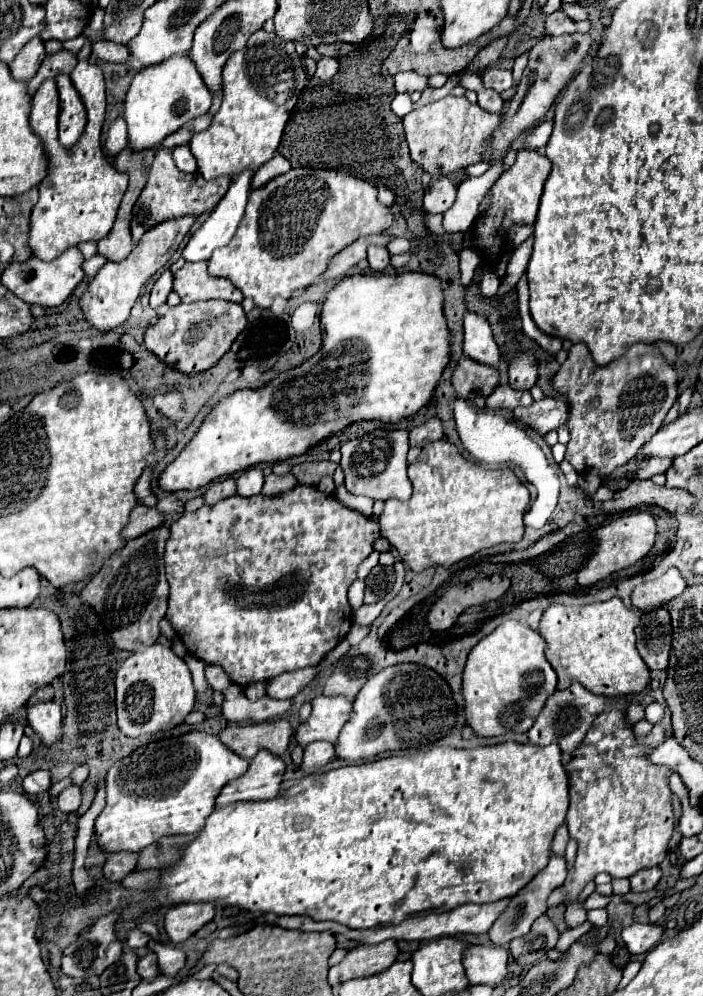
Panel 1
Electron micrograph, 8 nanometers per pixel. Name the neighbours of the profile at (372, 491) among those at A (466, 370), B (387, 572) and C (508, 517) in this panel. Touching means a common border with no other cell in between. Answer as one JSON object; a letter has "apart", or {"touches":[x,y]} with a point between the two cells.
{"A":"apart","B":"apart","C":{"touches":[411,488]}}

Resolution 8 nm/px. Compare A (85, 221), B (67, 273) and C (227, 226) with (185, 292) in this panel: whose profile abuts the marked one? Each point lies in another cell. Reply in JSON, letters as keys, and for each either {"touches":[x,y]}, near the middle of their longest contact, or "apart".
{"A":"apart","B":"apart","C":{"touches":[195,261]}}

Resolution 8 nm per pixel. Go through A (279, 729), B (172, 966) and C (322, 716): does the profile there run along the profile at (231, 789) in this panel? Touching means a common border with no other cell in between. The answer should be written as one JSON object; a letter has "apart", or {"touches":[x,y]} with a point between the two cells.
{"A":{"touches":[268,751]},"B":"apart","C":"apart"}

